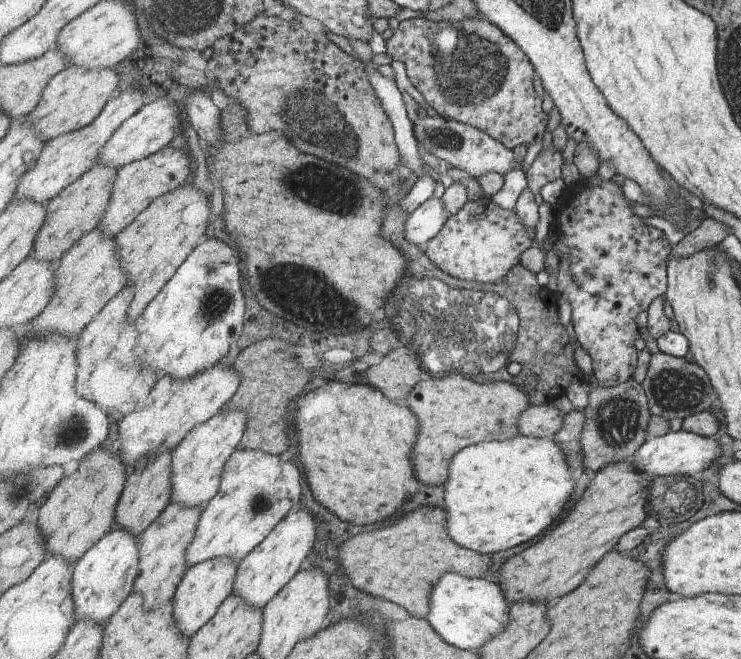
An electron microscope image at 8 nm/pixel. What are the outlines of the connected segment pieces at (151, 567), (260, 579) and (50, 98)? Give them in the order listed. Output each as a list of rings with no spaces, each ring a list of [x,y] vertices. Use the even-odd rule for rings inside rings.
[[[171,501],[163,514],[141,535],[141,570],[134,592],[141,592],[145,596],[145,608],[161,608],[169,603],[169,600],[174,600],[177,587],[188,571],[189,546],[196,538],[197,527],[205,509],[203,506],[191,508]]]
[[[296,507],[289,512],[287,518],[275,527],[260,546],[244,558],[234,594],[239,594],[249,606],[264,609],[295,578],[308,556],[313,554],[311,550],[315,544],[315,534],[315,520],[306,508]]]
[[[77,64],[69,65],[45,88],[41,104],[29,114],[37,132],[41,132],[40,139],[47,142],[88,127],[104,111],[113,97],[113,92],[119,88],[119,82],[119,71],[115,68],[83,68]]]

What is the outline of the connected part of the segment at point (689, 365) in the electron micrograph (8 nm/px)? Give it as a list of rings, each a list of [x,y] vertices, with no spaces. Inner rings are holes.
[[[661,350],[651,356],[642,385],[645,387],[652,414],[667,420],[681,418],[684,421],[693,414],[708,411],[717,403],[717,394],[701,366],[697,366],[695,362],[687,362],[684,357],[669,355]]]

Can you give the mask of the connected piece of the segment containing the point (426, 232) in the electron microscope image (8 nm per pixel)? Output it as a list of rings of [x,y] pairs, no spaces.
[[[432,197],[410,213],[406,224],[406,239],[410,243],[426,246],[449,222],[452,216],[439,197]]]

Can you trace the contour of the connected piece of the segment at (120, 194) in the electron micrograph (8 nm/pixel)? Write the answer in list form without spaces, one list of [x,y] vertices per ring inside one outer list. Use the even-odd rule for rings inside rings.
[[[165,147],[153,156],[143,160],[137,160],[122,166],[117,172],[115,188],[113,188],[112,203],[105,214],[105,220],[101,220],[100,228],[105,230],[107,236],[115,238],[121,232],[127,230],[151,204],[161,196],[177,190],[185,184],[187,177],[191,174],[189,158],[183,149],[177,147]]]

